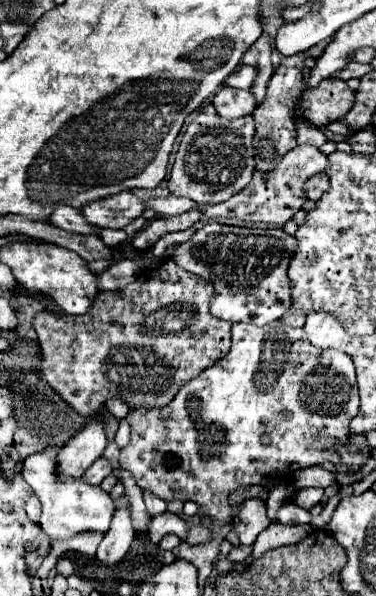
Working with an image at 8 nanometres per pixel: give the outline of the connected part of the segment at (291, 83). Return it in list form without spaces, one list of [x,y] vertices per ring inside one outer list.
[[[315,46],[313,50],[307,50],[305,54],[295,54],[287,56],[281,60],[279,68],[273,72],[265,100],[255,108],[253,118],[255,118],[255,158],[283,158],[285,152],[297,146],[295,140],[295,112],[297,112],[297,98],[303,92],[303,60],[305,56],[317,58],[321,54],[321,46]]]

